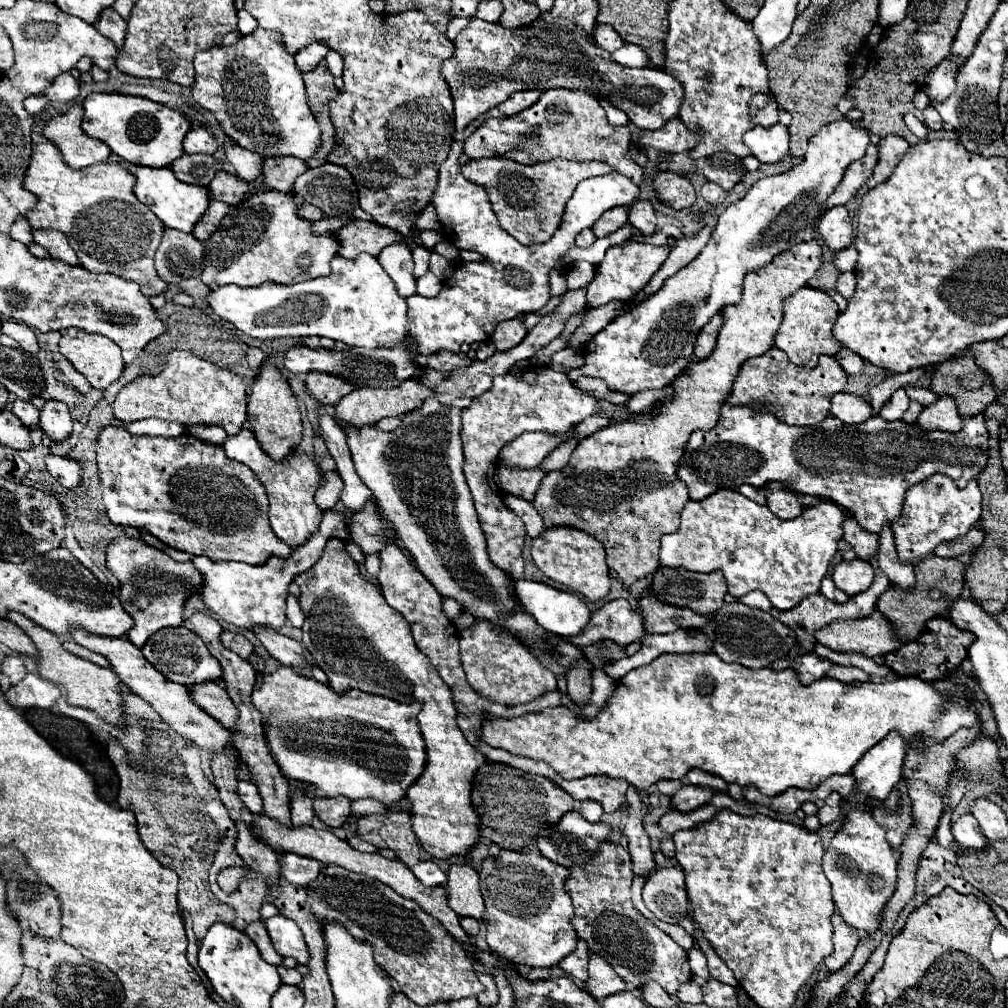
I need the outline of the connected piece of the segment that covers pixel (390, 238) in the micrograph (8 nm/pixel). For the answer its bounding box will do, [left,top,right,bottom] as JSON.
[337,219,423,259]

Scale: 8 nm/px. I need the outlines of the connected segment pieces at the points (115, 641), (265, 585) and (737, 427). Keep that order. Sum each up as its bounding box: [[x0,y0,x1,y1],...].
[[71,631,233,753],[193,511,345,631],[677,407,989,533]]

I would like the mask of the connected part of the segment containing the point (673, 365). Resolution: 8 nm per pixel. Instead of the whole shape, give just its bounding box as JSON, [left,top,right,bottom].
[567,119,869,395]

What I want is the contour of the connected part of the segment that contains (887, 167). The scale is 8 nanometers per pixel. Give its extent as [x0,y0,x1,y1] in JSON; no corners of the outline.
[867,135,909,189]

